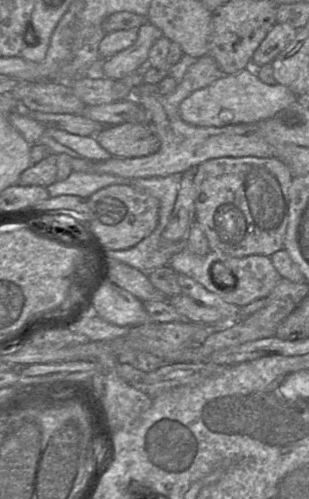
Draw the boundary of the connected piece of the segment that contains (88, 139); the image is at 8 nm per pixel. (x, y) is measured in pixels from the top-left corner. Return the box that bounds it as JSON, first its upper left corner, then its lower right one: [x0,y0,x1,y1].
[44,128,113,161]

